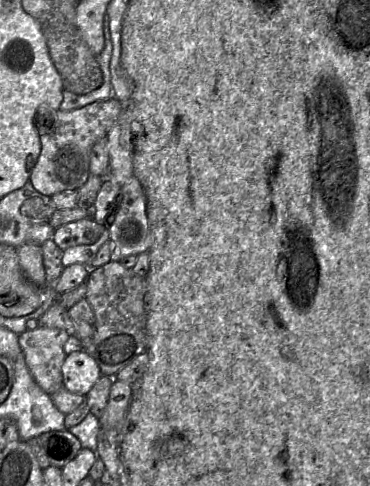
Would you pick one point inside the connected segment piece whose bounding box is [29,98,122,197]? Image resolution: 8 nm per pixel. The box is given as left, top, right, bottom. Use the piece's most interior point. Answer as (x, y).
(67, 137)

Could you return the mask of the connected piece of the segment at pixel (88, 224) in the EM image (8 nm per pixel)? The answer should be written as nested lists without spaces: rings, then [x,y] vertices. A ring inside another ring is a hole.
[[[91,218],[70,222],[55,229],[52,240],[62,250],[78,245],[95,243],[105,230],[105,226]]]

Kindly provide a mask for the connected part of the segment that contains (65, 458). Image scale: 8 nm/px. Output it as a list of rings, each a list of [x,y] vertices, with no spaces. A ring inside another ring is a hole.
[[[69,430],[50,431],[39,436],[47,454],[50,466],[63,468],[81,450],[78,438]]]

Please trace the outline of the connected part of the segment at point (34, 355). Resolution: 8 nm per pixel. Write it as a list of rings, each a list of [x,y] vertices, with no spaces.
[[[33,324],[24,333],[19,335],[19,346],[22,360],[33,381],[49,396],[52,396],[62,387],[62,365],[66,358],[64,345],[70,335],[62,329],[47,328]]]

